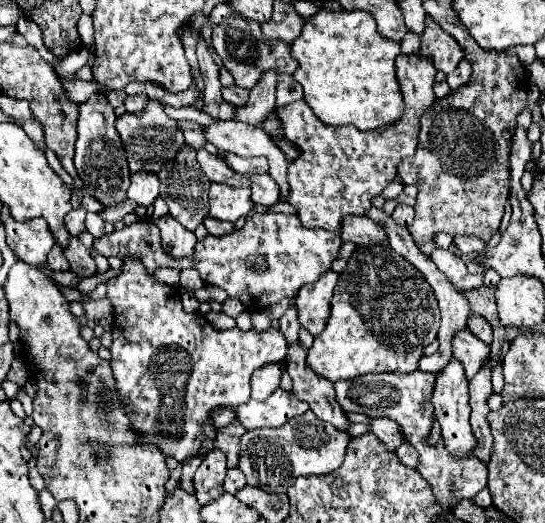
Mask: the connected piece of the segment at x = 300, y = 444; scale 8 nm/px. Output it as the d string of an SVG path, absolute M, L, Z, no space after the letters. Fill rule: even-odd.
M309 410L301 416L283 424L283 428L257 428L247 430L241 438L241 460L239 470L245 474L249 486L265 488L265 492L281 494L293 484L297 476L309 474L327 474L341 466L349 436L333 424L325 424L317 420L317 416Z

